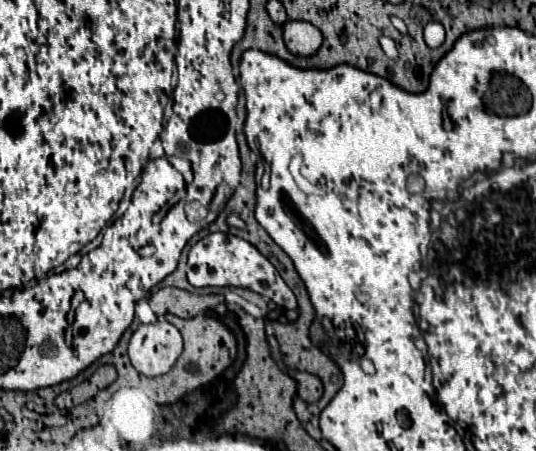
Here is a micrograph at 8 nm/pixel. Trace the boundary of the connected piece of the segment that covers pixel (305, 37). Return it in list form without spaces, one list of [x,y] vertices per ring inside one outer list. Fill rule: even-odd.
[[[288,20],[282,24],[282,36],[290,52],[300,56],[310,56],[320,48],[320,30],[306,20]]]

